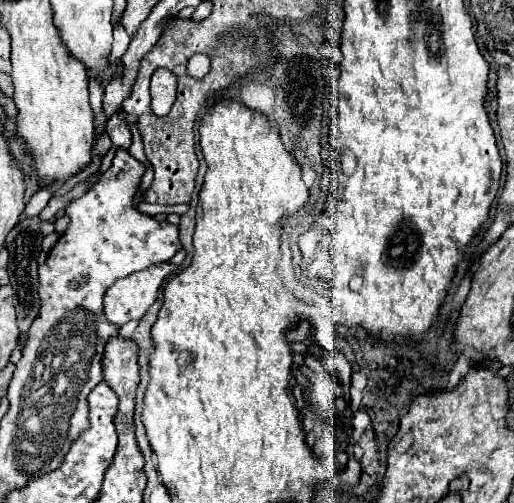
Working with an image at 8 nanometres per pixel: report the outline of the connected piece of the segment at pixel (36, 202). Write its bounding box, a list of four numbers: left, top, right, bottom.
[20,188,54,220]

